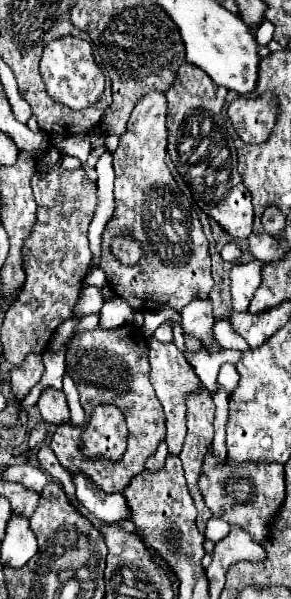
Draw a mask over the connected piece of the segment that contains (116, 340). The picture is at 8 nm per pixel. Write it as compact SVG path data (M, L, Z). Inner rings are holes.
M132 324L112 328L112 330L96 328L90 332L82 332L78 336L74 336L74 340L68 346L66 368L80 392L80 404L82 404L84 412L88 414L88 418L92 414L92 406L98 406L98 404L114 404L122 410L126 424L128 424L128 450L126 450L124 458L116 464L116 468L112 468L112 464L108 464L108 462L92 464L88 460L82 460L82 454L78 452L80 426L72 426L72 424L64 426L64 430L70 428L66 432L68 436L56 436L56 432L54 432L50 448L54 450L60 464L64 464L64 468L68 468L74 474L84 472L84 476L88 476L92 480L92 484L96 484L102 492L106 492L106 494L122 492L130 484L132 476L136 476L144 470L146 458L156 452L158 444L166 436L164 412L156 412L156 410L152 412L152 408L158 400L156 400L156 394L152 392L150 374L148 374L150 364L148 364L148 354L146 354L146 338L141 329L132 328Z

